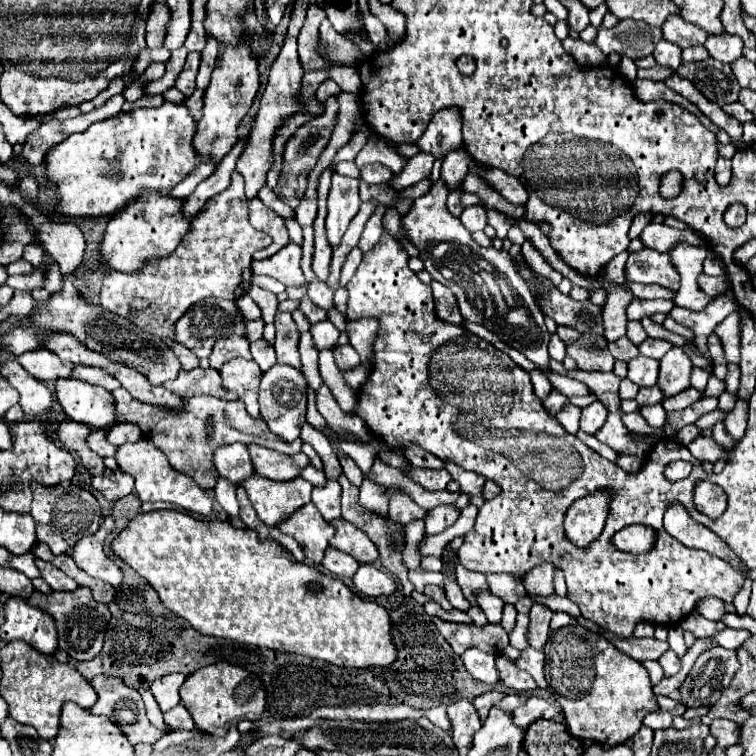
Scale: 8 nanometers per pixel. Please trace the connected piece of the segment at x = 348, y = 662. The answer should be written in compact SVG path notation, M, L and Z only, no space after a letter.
M172 509L150 511L128 523L114 539L112 551L158 591L170 611L186 619L202 635L224 637L280 653L306 655L350 669L388 667L398 657L390 633L390 615L384 607L352 593L340 579L294 561L280 543L260 541L254 529L234 529L220 519L194 519L188 513Z

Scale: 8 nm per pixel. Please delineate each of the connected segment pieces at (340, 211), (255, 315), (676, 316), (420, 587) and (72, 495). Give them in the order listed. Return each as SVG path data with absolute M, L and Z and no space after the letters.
M332 173L332 187L328 195L328 217L326 217L326 235L330 247L338 247L342 235L348 229L348 223L360 209L358 197L358 179L342 177Z
M248 295L240 297L240 299L236 301L236 305L240 307L240 311L244 313L246 319L260 319L260 307L258 307Z
M722 295L720 299L716 299L714 303L710 303L702 311L692 311L692 309L684 309L684 307L676 305L672 309L672 319L676 323L680 323L680 325L686 325L694 333L692 343L694 343L697 350L705 358L710 360L707 347L708 335L714 331L714 327L722 319L726 319L734 311L736 311L736 299L734 299L734 295Z
M422 567L416 569L416 571L410 571L410 583L414 585L416 591L424 591L426 585L437 585L441 589L444 589L444 577L442 573L426 573Z
M34 483L34 501L32 501L32 511L30 515L34 517L36 523L36 537L40 543L46 543L54 555L68 553L78 539L86 535L94 535L98 531L102 511L98 507L96 497L80 487L42 487Z

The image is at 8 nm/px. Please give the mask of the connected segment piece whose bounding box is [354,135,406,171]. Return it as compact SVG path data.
M370 135L368 143L356 155L354 163L356 163L358 169L362 169L362 167L366 167L370 163L382 163L382 165L390 167L392 171L400 171L404 167L404 163L406 163L406 157L400 157L394 149L390 149L388 143L382 137Z

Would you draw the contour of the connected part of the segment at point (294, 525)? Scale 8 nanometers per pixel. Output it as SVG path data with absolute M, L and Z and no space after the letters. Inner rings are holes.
M308 503L304 507L300 507L298 511L294 511L290 515L290 519L278 523L278 529L290 537L294 537L308 563L314 563L316 567L322 561L322 555L330 543L330 539L334 537L334 527L330 523L326 523L322 519L322 515L318 513L318 509L314 507L314 503Z

